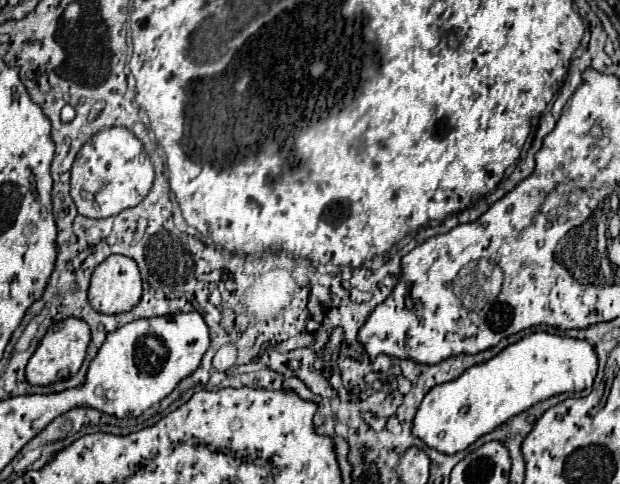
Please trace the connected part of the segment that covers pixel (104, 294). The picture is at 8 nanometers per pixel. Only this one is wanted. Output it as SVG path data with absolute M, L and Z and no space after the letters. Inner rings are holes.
M119 254L105 258L89 282L89 304L103 314L131 310L141 298L141 276L135 260Z

